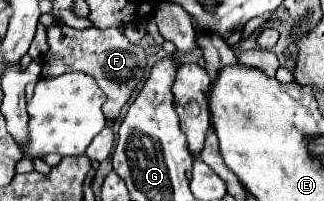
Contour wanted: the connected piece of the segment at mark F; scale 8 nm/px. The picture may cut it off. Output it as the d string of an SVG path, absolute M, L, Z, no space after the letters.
M63 23L53 25L47 29L49 37L49 53L43 57L43 77L59 77L69 71L81 71L91 75L101 91L107 95L107 103L103 105L103 113L107 119L107 125L111 125L123 105L131 99L135 87L143 81L147 55L141 45L131 45L129 39L123 35L121 29L98 29L91 27L85 31L71 29Z

